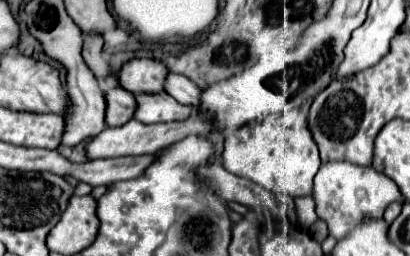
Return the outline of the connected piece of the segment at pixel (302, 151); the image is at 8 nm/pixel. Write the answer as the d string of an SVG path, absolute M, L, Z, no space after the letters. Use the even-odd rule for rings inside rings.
M292 110L290 118L288 114L280 116L280 118L268 118L262 120L254 126L242 126L238 128L234 134L228 134L224 140L224 152L222 152L222 166L226 168L226 172L232 172L234 176L244 176L252 182L256 182L256 186L264 186L266 190L274 190L274 192L284 192L292 198L296 196L310 196L312 194L312 180L318 172L320 166L320 156L318 156L318 146L312 138L312 132L308 130L308 114L304 110Z

